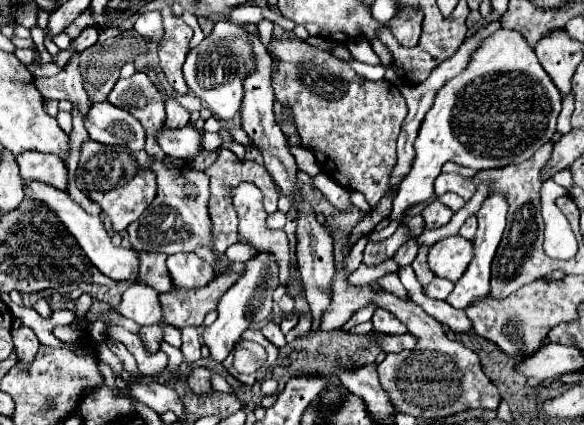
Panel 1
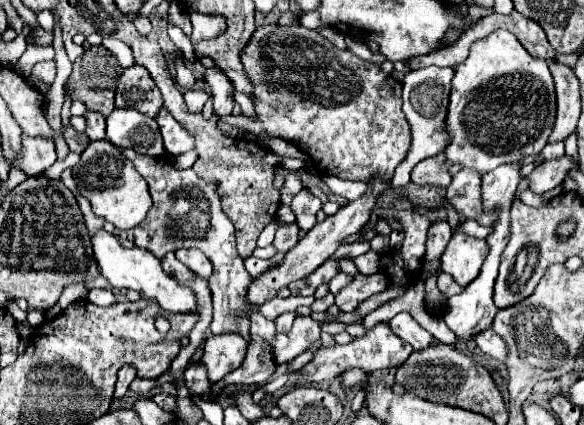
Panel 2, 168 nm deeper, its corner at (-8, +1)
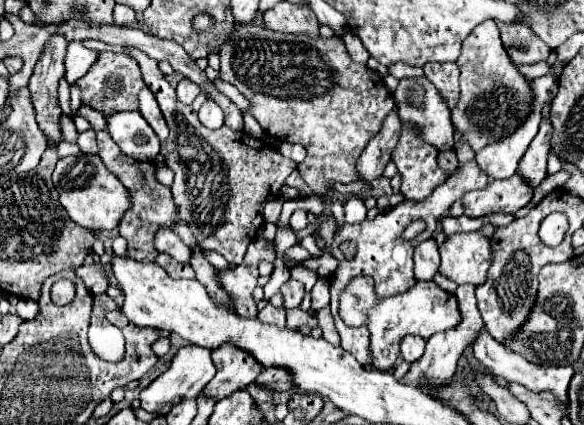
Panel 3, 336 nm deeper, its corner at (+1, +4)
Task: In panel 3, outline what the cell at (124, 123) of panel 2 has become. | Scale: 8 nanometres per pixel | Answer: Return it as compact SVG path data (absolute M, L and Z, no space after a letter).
M118 111L106 117L108 133L114 143L136 161L154 161L160 151L160 141L152 127L138 111Z

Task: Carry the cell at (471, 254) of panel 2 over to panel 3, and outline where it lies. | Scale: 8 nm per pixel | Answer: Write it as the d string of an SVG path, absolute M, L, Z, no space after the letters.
M454 233L440 245L440 273L454 283L484 283L490 265L488 237L482 233Z

